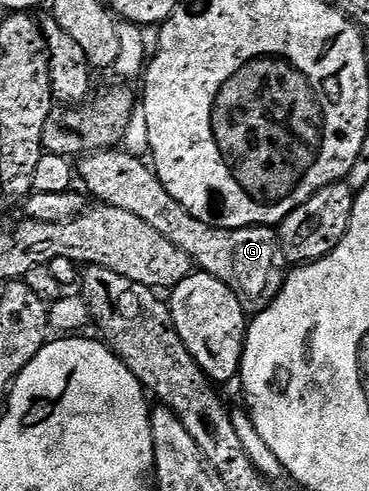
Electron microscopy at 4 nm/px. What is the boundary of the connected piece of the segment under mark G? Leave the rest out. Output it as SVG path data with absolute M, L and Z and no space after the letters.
M125 149L97 151L94 155L83 155L77 160L76 175L79 180L82 178L81 186L91 196L94 194L98 198L95 200L99 204L124 209L140 217L140 221L148 221L148 225L152 225L156 233L168 237L176 249L184 249L184 253L188 253L188 257L201 270L224 281L224 285L236 293L248 315L261 312L278 295L278 288L282 284L281 276L275 274L277 267L282 269L288 265L286 257L281 254L277 232L269 227L224 229L192 217L192 213L188 213L180 201L171 197L168 189L164 189L153 166L149 162L142 162L146 161Z

